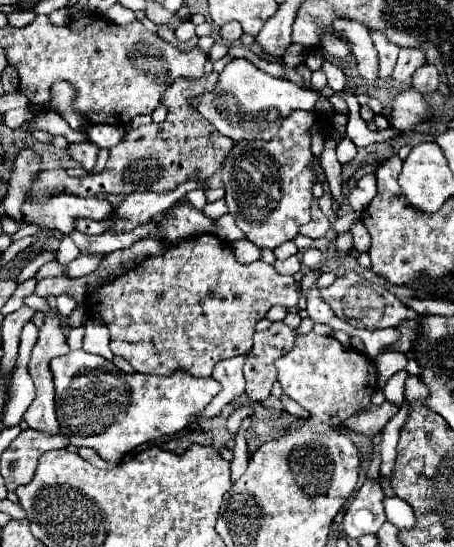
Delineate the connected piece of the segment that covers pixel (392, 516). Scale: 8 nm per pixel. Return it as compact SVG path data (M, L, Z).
M385 497L383 505L387 521L393 523L397 529L411 529L415 525L415 515L413 509L407 505L407 501L399 497Z

